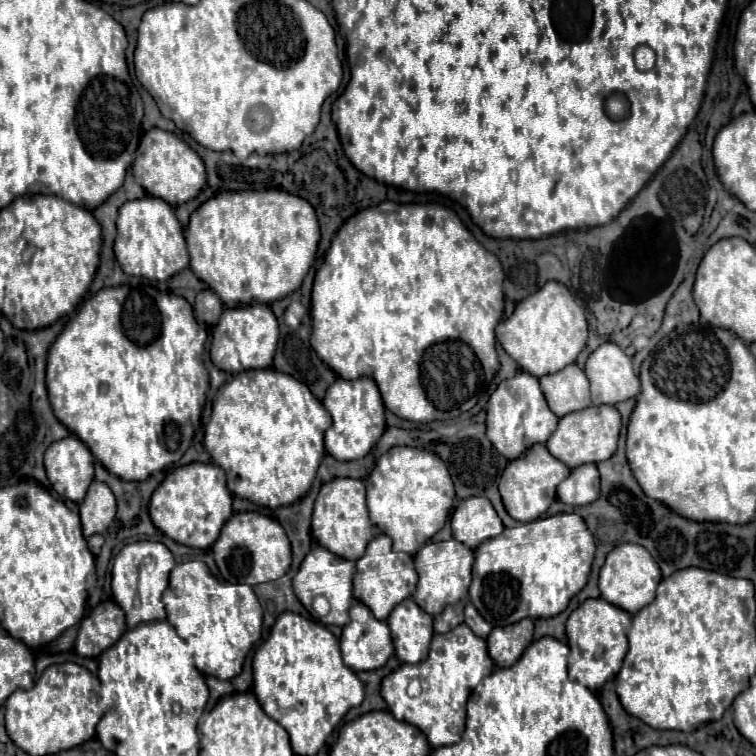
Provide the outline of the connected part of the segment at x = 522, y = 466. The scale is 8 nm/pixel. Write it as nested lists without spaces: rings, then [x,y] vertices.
[[[533,445],[529,447],[519,459],[509,461],[509,465],[505,467],[501,481],[499,481],[499,493],[503,499],[503,505],[507,509],[507,513],[517,519],[517,521],[533,521],[539,515],[543,515],[547,511],[547,507],[555,501],[555,487],[569,475],[569,467],[565,463],[561,463],[559,459],[555,459],[545,445]]]

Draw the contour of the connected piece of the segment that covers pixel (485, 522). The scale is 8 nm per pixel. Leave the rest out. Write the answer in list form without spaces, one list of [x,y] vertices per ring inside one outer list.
[[[469,497],[457,503],[451,515],[451,531],[457,541],[477,549],[485,539],[497,537],[503,531],[503,523],[487,497]]]

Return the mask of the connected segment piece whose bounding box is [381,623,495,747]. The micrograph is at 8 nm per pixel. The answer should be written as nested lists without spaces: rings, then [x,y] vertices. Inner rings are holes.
[[[465,623],[457,625],[453,631],[441,635],[435,633],[429,649],[429,657],[419,663],[403,663],[399,669],[383,677],[381,695],[387,701],[389,711],[399,719],[411,725],[417,725],[433,747],[453,745],[461,741],[465,729],[465,703],[469,691],[473,691],[483,677],[493,673],[495,663],[489,657],[487,643],[483,637],[477,637]],[[411,679],[421,681],[421,695],[409,697],[407,685]]]

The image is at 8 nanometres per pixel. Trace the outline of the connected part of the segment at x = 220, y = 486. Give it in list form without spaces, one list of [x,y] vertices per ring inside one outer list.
[[[189,463],[171,471],[153,491],[149,515],[167,537],[193,549],[207,549],[219,537],[221,527],[233,515],[233,495],[225,485],[225,471],[215,463]]]

